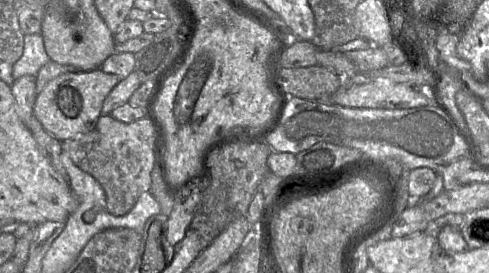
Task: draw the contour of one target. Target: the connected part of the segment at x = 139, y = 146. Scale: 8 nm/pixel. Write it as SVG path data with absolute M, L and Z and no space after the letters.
M101 115L90 132L61 143L74 164L100 183L106 194L107 211L121 216L130 211L142 193L150 191L154 137L153 125L147 117L124 123L111 115Z

